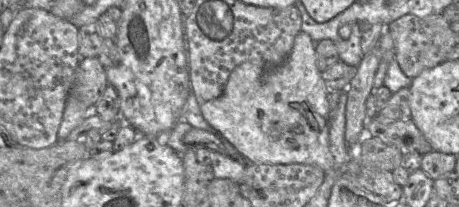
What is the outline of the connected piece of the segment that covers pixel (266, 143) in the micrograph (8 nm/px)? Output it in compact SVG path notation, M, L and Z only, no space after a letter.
M301 31L282 64L265 70L253 62L244 62L232 70L219 97L200 104L206 122L219 130L244 157L244 165L301 163L320 167L325 172L333 170L334 158L329 141L330 105L322 72L317 64L315 44L307 33Z

